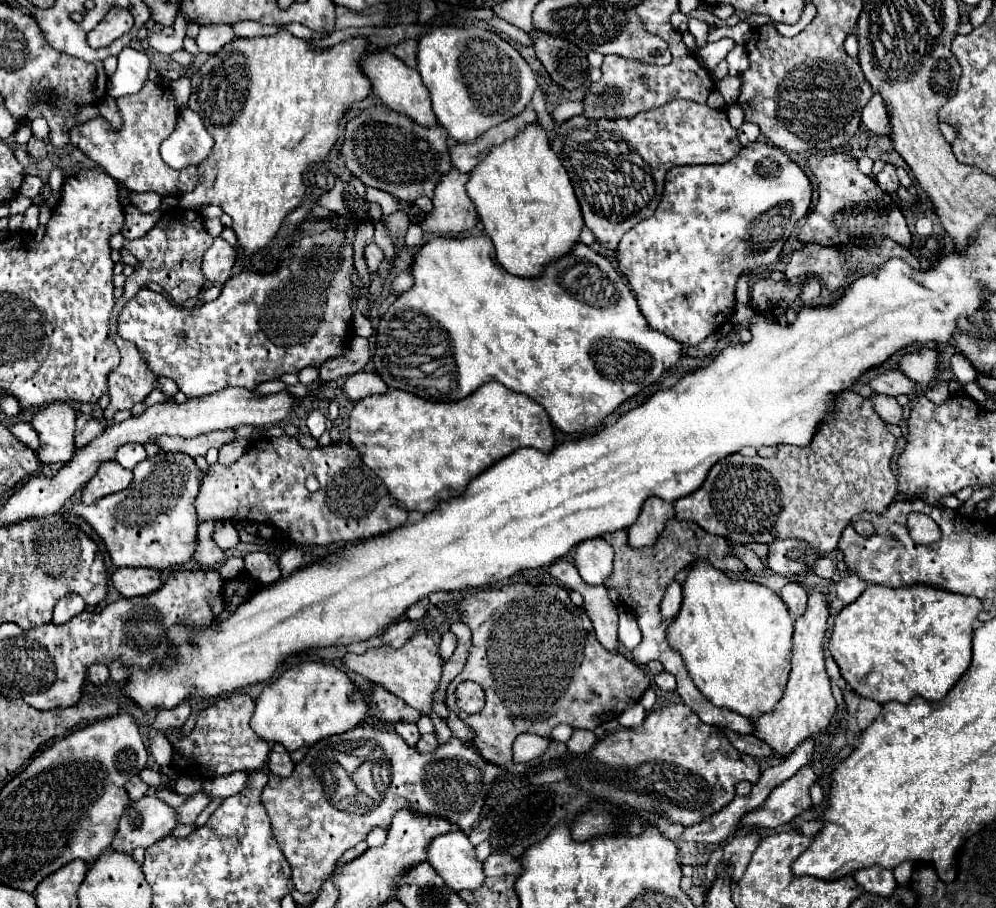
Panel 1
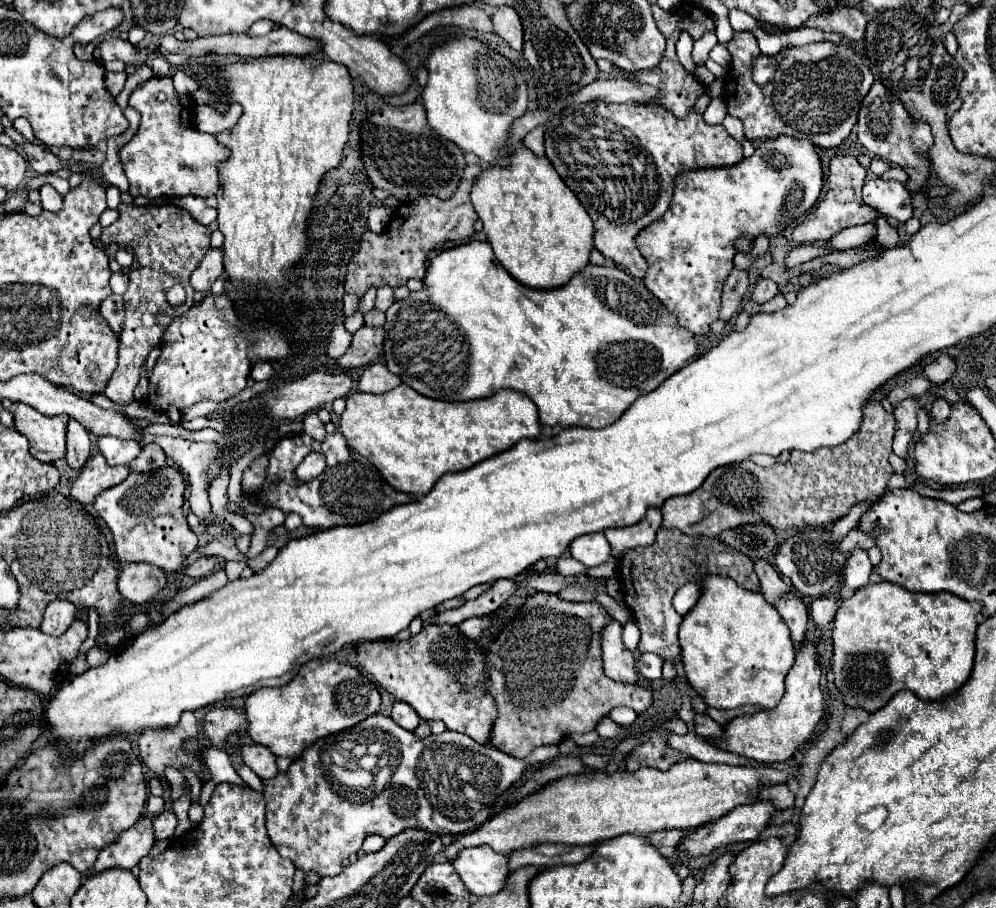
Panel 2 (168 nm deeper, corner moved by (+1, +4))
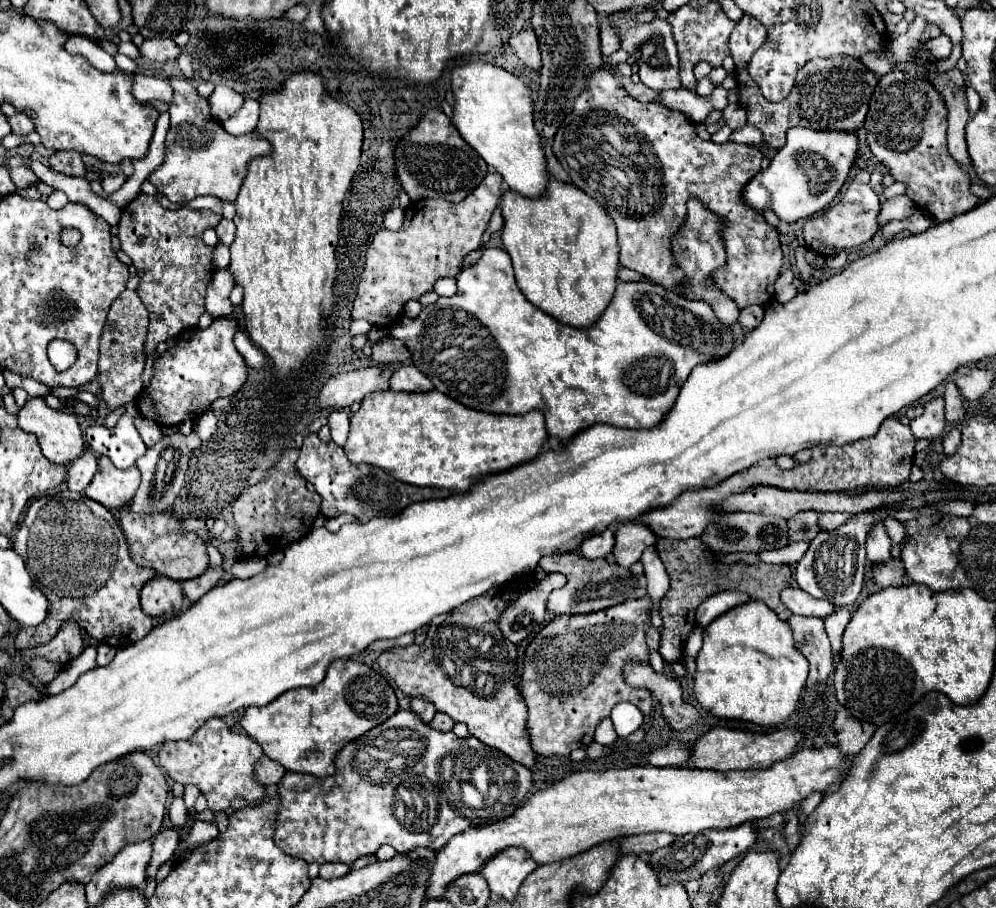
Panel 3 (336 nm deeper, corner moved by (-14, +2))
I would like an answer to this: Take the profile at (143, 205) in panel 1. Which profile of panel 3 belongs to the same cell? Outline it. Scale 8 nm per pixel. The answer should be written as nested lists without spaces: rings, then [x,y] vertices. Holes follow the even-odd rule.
[[[108,175],[108,177],[102,181],[102,189],[104,189],[106,193],[114,193],[114,191],[118,191],[118,189],[122,187],[124,181],[126,181],[126,177],[122,177],[122,175]]]

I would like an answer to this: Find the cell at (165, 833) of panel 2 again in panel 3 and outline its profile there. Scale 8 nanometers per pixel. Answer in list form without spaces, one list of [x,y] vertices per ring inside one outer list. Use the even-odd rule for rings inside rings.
[[[164,829],[154,837],[154,841],[152,841],[152,857],[150,857],[150,863],[148,863],[148,869],[146,869],[146,879],[154,879],[156,871],[166,861],[172,859],[174,849],[178,847],[178,837],[180,837],[180,833],[176,829]]]

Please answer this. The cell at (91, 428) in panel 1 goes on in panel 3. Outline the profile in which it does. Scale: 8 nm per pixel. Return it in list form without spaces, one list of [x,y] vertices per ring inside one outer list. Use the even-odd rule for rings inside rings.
[[[92,451],[82,453],[74,463],[70,463],[66,473],[66,487],[70,491],[84,491],[96,473],[96,455]]]

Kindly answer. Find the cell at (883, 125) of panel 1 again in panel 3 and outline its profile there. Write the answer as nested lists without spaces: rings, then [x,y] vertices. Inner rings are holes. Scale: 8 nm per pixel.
[[[894,69],[878,79],[864,121],[872,155],[888,169],[894,181],[906,185],[906,195],[916,207],[928,211],[936,221],[946,221],[948,217],[952,219],[958,213],[970,211],[980,201],[970,191],[970,175],[962,171],[946,149],[946,115],[946,103],[928,79],[922,83],[910,73]]]

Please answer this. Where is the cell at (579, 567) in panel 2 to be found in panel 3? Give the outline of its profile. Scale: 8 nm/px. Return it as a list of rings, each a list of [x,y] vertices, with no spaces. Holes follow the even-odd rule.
[[[548,573],[538,585],[530,587],[520,595],[508,611],[500,617],[500,629],[504,637],[508,637],[512,643],[520,643],[526,637],[536,635],[542,629],[542,621],[546,623],[546,599],[552,589],[564,587],[566,579],[560,573]]]

